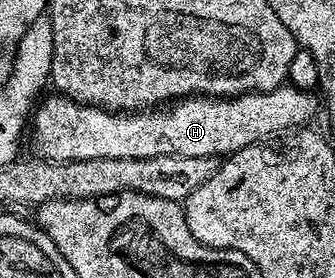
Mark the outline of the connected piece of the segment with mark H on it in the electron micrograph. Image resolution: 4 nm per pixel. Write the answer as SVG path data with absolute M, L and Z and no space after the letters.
M288 83L269 93L240 93L231 98L194 95L160 111L110 111L95 105L81 105L69 97L52 96L46 96L31 114L33 149L37 152L34 154L42 161L86 161L96 157L139 160L159 155L197 155L221 159L248 145L264 142L274 135L285 135L298 127L308 126L317 109L319 113L319 101L313 93L305 93Z

